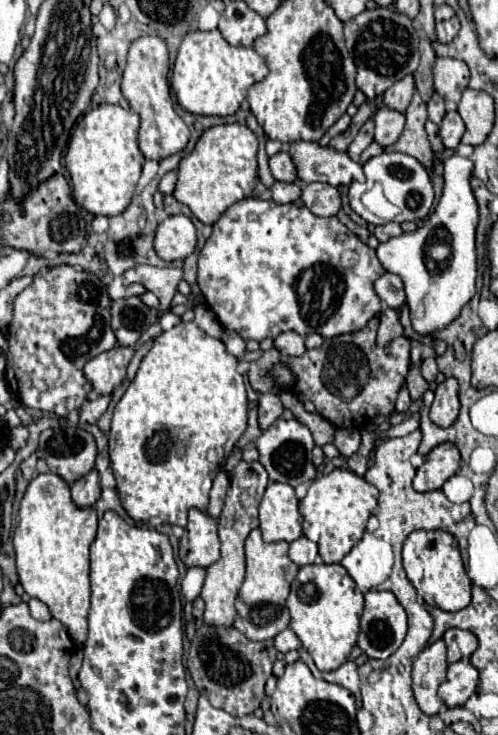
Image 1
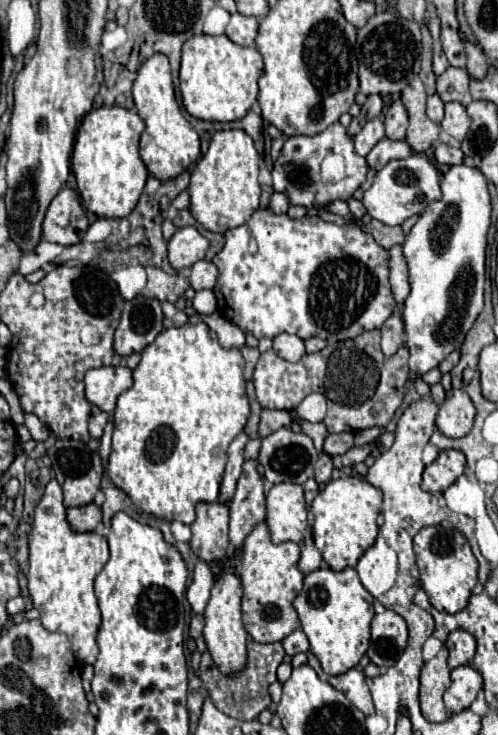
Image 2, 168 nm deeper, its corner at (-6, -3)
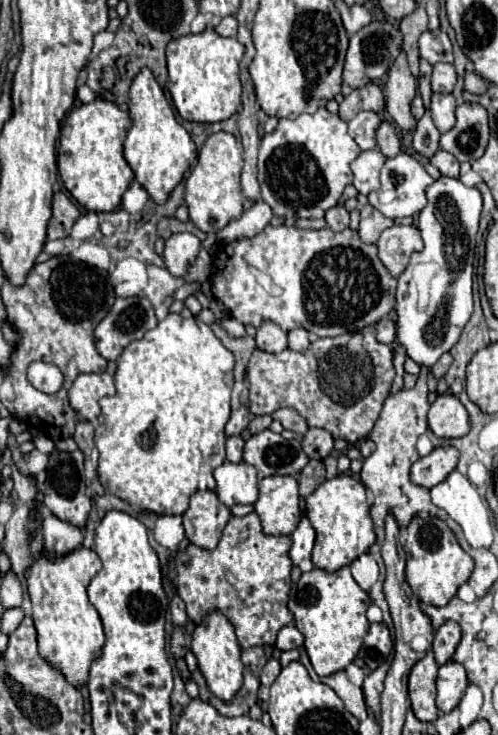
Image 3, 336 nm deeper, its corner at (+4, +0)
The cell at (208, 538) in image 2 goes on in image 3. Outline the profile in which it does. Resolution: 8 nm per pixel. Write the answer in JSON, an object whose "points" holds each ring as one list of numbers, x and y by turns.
{"points":[[211,490,195,492,191,504,183,514,183,526,189,542,213,550,221,538,225,524,231,518,231,510,217,500,217,494]]}

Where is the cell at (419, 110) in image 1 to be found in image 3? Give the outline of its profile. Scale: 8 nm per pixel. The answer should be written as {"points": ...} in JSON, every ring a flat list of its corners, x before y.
{"points":[[401,50,397,60,387,72,387,82,385,82,385,108,393,116,395,124,403,130,413,130,415,128,415,118,411,116,411,100,415,98,417,92,417,78,409,72,407,56]]}

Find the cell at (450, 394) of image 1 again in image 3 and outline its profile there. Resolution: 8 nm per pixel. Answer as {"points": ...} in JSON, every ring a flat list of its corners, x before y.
{"points":[[439,394,429,410,429,428,439,438,461,438,469,432,465,406,451,394]]}

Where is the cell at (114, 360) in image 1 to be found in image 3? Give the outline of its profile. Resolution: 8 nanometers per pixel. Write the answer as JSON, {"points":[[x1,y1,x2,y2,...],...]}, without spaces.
{"points":[[81,374,69,388,69,404,77,412,79,420,95,422,99,418,99,400,103,396,113,396,115,384,113,376,103,374]]}

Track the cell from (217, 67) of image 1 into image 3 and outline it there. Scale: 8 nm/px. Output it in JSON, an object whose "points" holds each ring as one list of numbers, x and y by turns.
{"points":[[215,30,187,34,167,44,169,92,183,120,189,122,221,122,241,108,239,62,245,46,237,38,223,38]]}

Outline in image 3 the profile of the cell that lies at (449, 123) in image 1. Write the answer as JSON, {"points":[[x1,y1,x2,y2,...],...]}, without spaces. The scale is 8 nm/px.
{"points":[[435,94,431,100,431,116,439,132,447,132,455,124,455,98,453,94]]}

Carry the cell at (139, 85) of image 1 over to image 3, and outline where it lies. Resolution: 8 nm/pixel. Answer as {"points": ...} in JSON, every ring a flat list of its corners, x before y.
{"points":[[143,68,131,84,129,116,133,126,125,138,125,160,135,172,135,180,147,190,155,204,165,204,175,186,183,180,187,168,197,158,197,148,187,130,175,120,175,114,149,68]]}

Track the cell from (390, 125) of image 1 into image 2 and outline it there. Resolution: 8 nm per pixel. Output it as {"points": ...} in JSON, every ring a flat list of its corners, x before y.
{"points":[[383,137,367,155,367,163,371,169,379,171,379,167,387,165,393,159,407,159,413,151,409,149,409,145,405,141,397,141,397,139,389,139]]}

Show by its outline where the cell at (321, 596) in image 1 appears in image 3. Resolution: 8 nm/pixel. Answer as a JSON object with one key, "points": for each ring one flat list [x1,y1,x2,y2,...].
{"points":[[345,566,337,572,327,572,313,568,305,572,289,596,289,610,295,616,297,630,305,636,305,650,317,676,329,676,333,672,345,670,363,646,363,638,369,630,369,620,365,616,371,604,369,594,353,580,351,570]]}

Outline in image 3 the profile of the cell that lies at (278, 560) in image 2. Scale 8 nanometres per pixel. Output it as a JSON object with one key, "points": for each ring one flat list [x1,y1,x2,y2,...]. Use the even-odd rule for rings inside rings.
{"points":[[255,512,243,518,231,518,221,534,217,548,205,550,189,544,175,556,177,562,177,594,185,602,187,618,193,624,201,624,211,612,221,612,233,624,239,646,253,648,275,644,277,632,283,626,293,624,293,614,287,608,291,588,291,538,263,534,259,516],[247,530,247,538,239,540,239,534]]}

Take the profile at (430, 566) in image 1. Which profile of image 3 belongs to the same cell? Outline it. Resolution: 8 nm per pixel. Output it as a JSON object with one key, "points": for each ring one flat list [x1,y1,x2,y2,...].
{"points":[[415,516,407,526,407,566,405,578,413,590,413,594,433,606,445,606,455,594,461,584,465,584,473,572,473,558,459,546,455,534,441,518,419,518]]}

